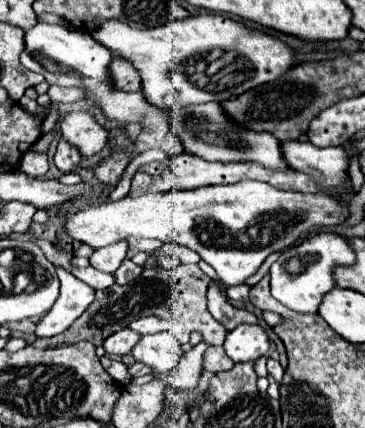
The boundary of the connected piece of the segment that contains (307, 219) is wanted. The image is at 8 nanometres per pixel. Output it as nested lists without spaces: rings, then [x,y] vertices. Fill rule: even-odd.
[[[239,181],[233,185],[199,187],[193,191],[147,193],[141,197],[125,197],[117,203],[107,201],[99,207],[89,207],[69,215],[65,233],[93,249],[117,243],[129,237],[153,237],[163,243],[173,241],[195,249],[209,263],[219,281],[241,285],[251,277],[261,263],[275,251],[293,245],[299,235],[313,225],[339,225],[349,217],[349,201],[335,199],[325,193],[303,195],[297,191],[281,191],[263,181]],[[227,233],[229,243],[223,243]]]

